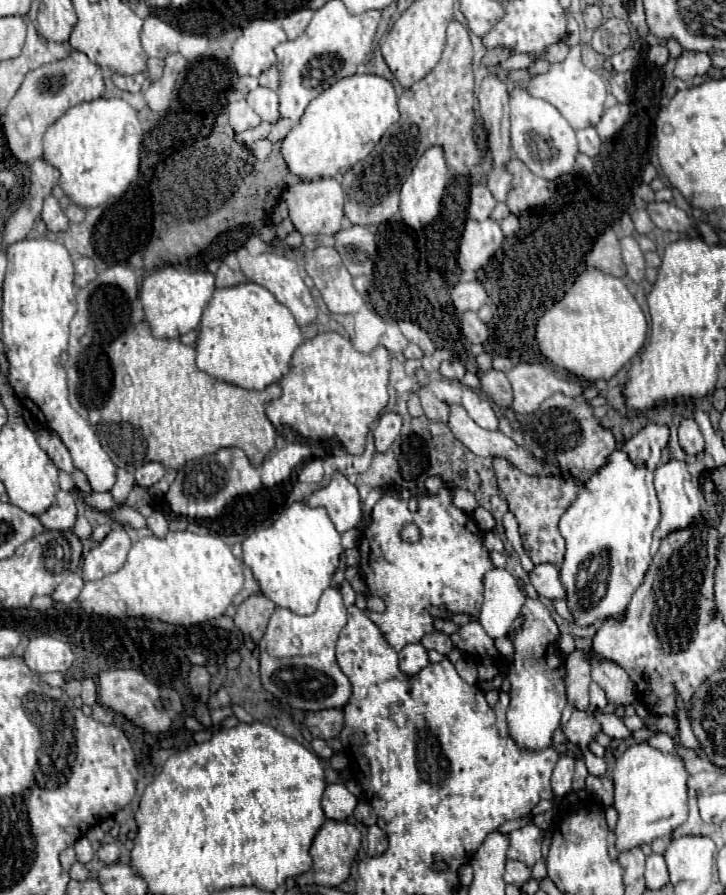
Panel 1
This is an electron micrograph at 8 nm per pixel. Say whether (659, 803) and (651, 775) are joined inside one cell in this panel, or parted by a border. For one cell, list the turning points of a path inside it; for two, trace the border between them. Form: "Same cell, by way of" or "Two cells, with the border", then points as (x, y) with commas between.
Same cell, by way of (655, 789)

